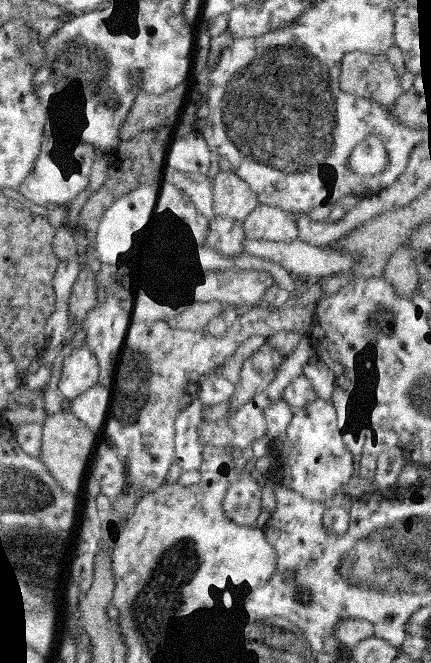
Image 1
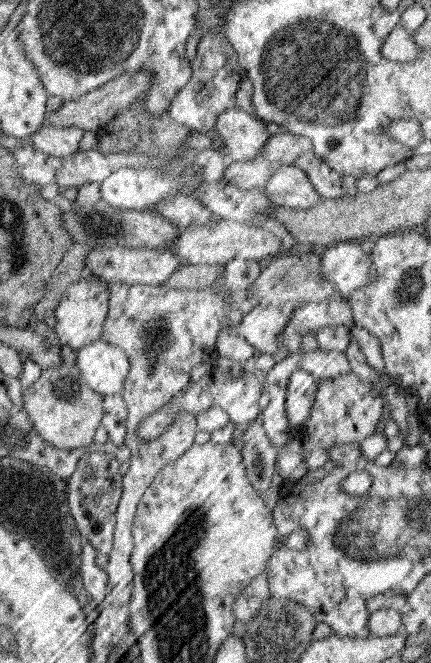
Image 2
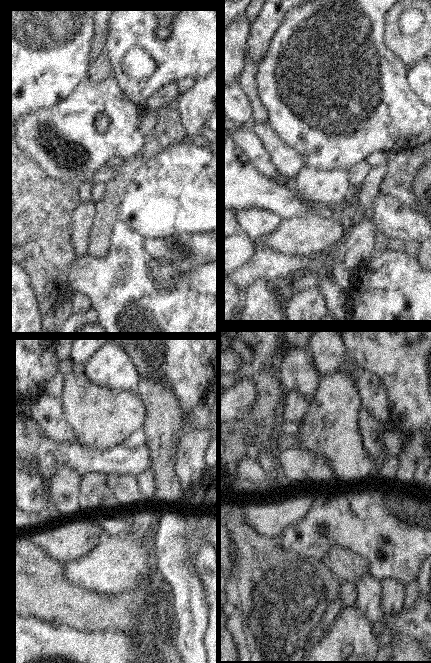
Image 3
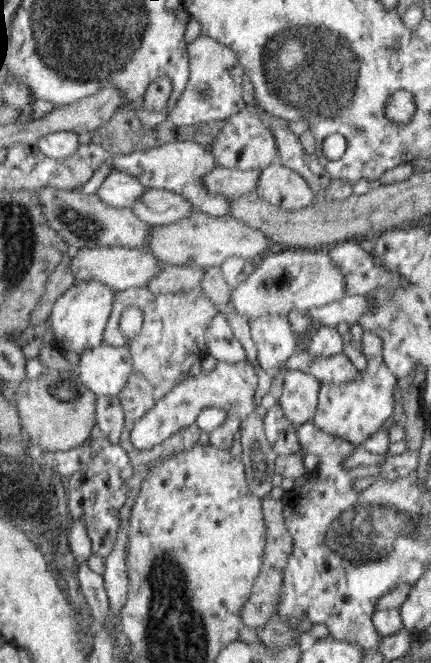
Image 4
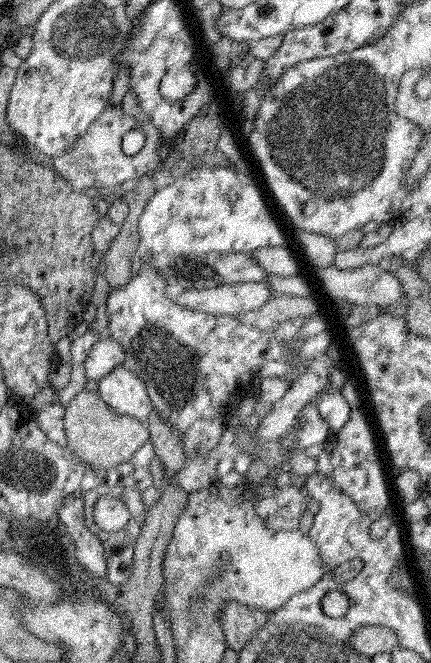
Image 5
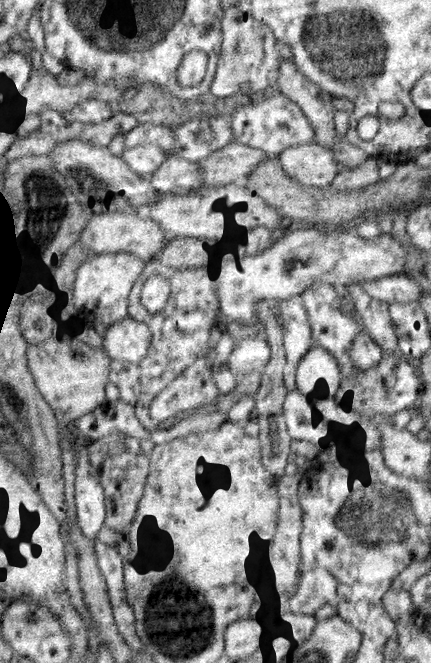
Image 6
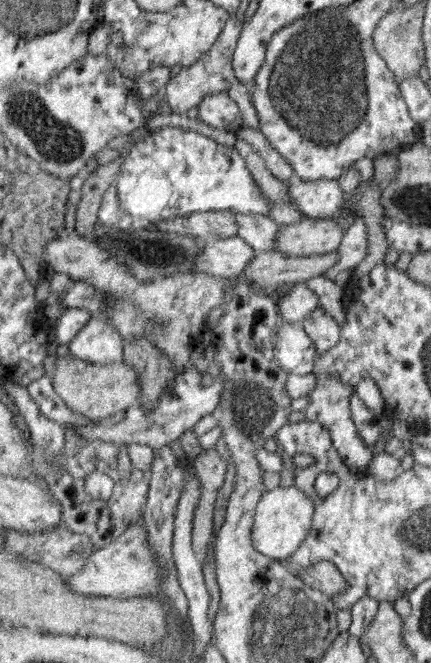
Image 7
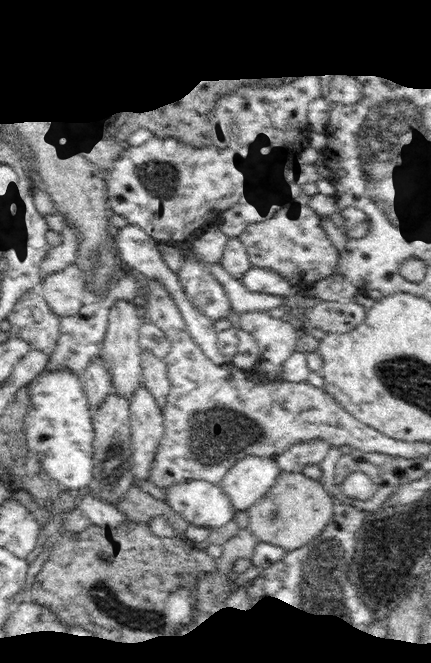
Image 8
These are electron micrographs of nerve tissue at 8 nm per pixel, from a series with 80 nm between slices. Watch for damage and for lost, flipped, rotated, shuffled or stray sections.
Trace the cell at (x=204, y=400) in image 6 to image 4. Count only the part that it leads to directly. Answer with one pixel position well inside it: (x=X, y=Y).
(x=230, y=386)

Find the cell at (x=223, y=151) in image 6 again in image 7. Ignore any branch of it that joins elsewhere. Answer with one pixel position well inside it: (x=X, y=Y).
(x=274, y=162)

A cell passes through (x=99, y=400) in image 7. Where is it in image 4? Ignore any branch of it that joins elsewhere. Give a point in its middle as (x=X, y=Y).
(x=58, y=411)

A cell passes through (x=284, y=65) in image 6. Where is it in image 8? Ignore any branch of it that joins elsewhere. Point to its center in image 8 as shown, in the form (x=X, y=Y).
(x=59, y=257)

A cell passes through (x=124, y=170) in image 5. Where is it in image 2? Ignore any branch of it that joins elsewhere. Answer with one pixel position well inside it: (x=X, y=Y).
(x=54, y=142)

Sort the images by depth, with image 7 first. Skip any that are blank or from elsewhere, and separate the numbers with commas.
7, 3, 5, 1, 8, 2, 4, 6

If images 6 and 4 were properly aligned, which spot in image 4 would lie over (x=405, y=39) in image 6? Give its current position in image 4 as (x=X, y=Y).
(x=368, y=57)

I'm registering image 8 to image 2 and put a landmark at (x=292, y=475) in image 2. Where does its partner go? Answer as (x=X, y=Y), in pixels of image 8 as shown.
(x=350, y=284)

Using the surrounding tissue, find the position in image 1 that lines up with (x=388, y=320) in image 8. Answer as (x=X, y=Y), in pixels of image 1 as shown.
(x=236, y=550)

